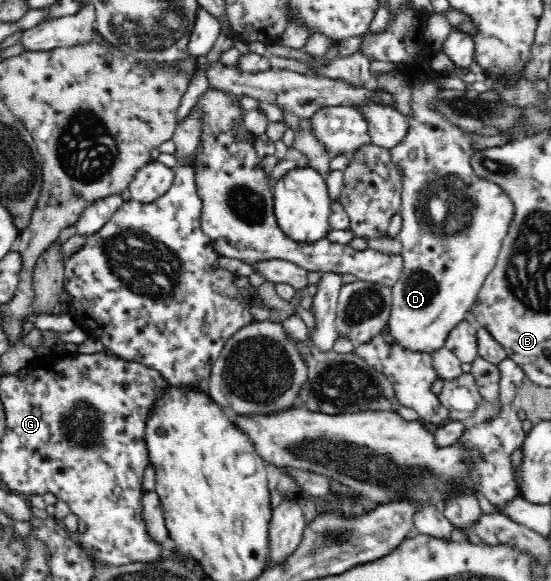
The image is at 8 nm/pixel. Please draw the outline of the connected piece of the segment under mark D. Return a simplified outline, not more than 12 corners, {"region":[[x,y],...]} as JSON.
{"region":[[414,87],[387,328],[430,352],[477,303],[516,206]]}

